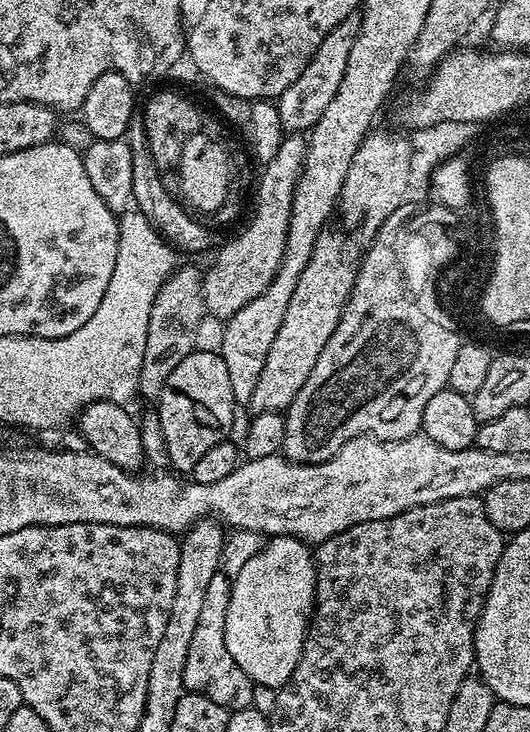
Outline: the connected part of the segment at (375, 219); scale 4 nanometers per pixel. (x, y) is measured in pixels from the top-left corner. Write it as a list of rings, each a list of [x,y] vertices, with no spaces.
[[[373,130],[358,146],[350,170],[346,170],[346,182],[340,191],[338,212],[344,215],[343,227],[361,246],[372,243],[387,220],[405,207],[403,198],[410,173],[411,142],[407,135]]]

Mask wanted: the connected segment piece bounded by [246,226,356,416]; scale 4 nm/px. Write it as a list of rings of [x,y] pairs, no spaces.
[[[325,226],[318,234],[318,242],[314,242],[314,254],[310,254],[310,262],[306,262],[306,270],[302,270],[302,275],[298,278],[285,317],[274,336],[269,353],[266,354],[257,385],[246,401],[246,408],[249,408],[251,415],[256,416],[274,409],[282,412],[292,404],[298,390],[305,385],[323,346],[340,321],[341,310],[356,280],[354,260],[352,264],[348,257],[348,248],[344,245],[345,233],[340,232],[335,232],[332,226]]]

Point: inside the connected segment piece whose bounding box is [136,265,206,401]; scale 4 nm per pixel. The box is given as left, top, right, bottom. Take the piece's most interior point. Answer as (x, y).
(178, 310)

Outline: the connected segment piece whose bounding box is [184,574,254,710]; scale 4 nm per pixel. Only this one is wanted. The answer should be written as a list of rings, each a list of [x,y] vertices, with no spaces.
[[[218,574],[210,578],[210,586],[206,589],[206,598],[202,601],[202,611],[198,617],[198,626],[194,629],[194,638],[190,638],[190,650],[186,653],[184,667],[184,687],[190,692],[203,692],[214,702],[229,710],[247,708],[253,703],[252,680],[230,658],[230,650],[226,650],[226,610],[228,595],[232,593],[232,580]]]

